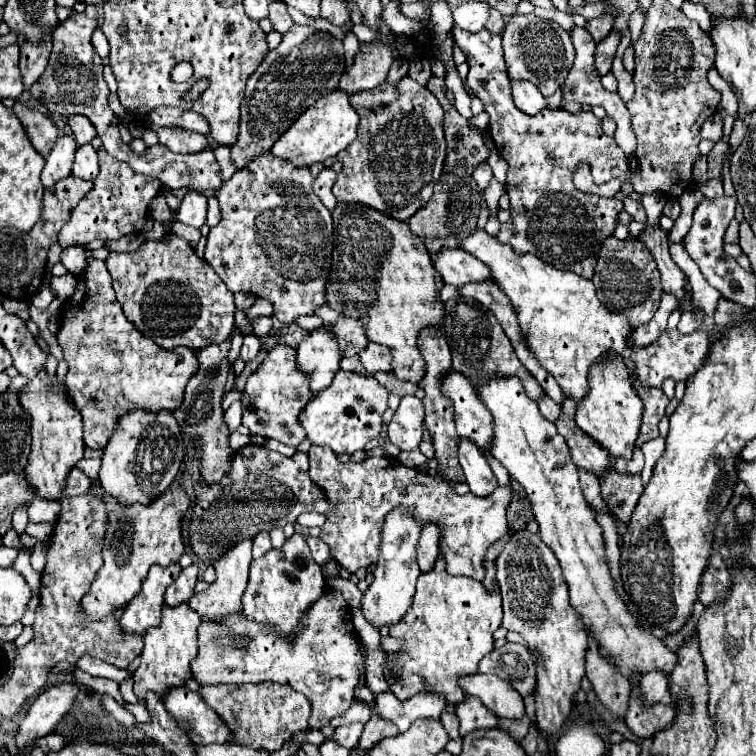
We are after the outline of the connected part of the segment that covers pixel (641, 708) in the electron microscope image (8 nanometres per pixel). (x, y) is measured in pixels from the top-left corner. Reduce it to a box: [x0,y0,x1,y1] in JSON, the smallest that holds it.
[625,687,675,739]

